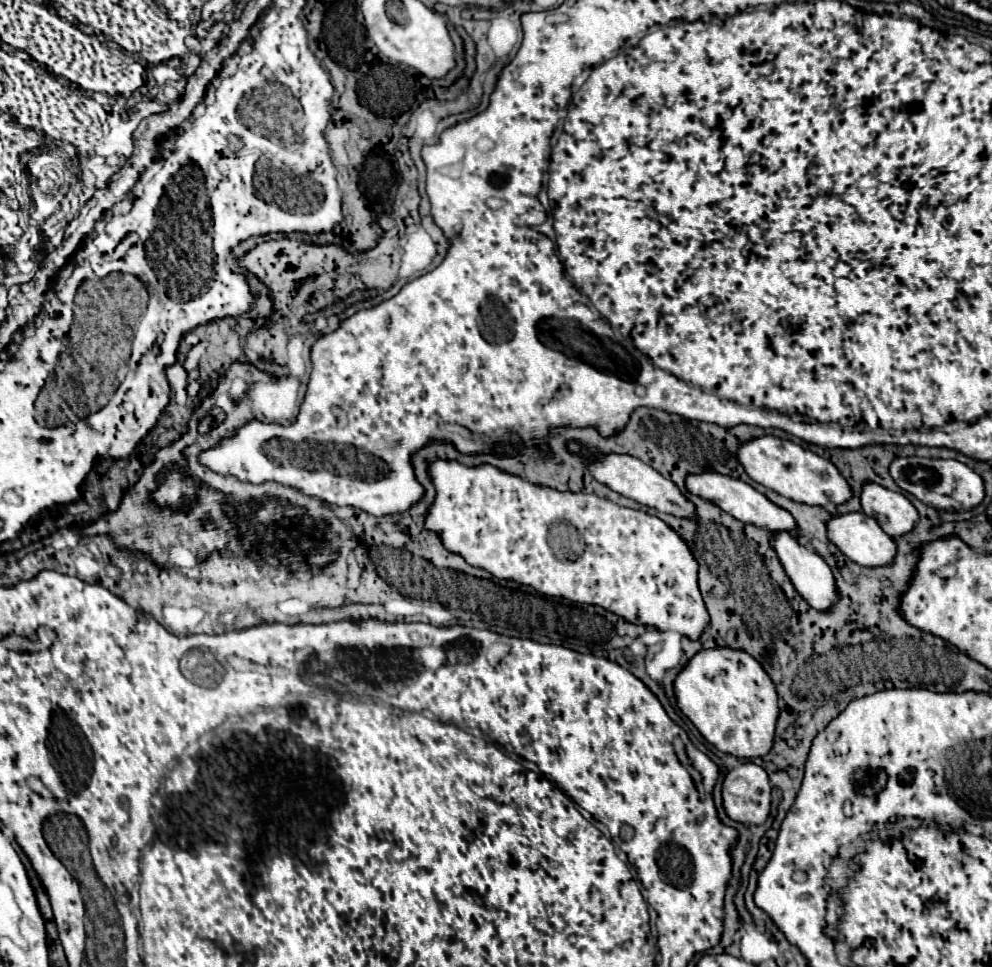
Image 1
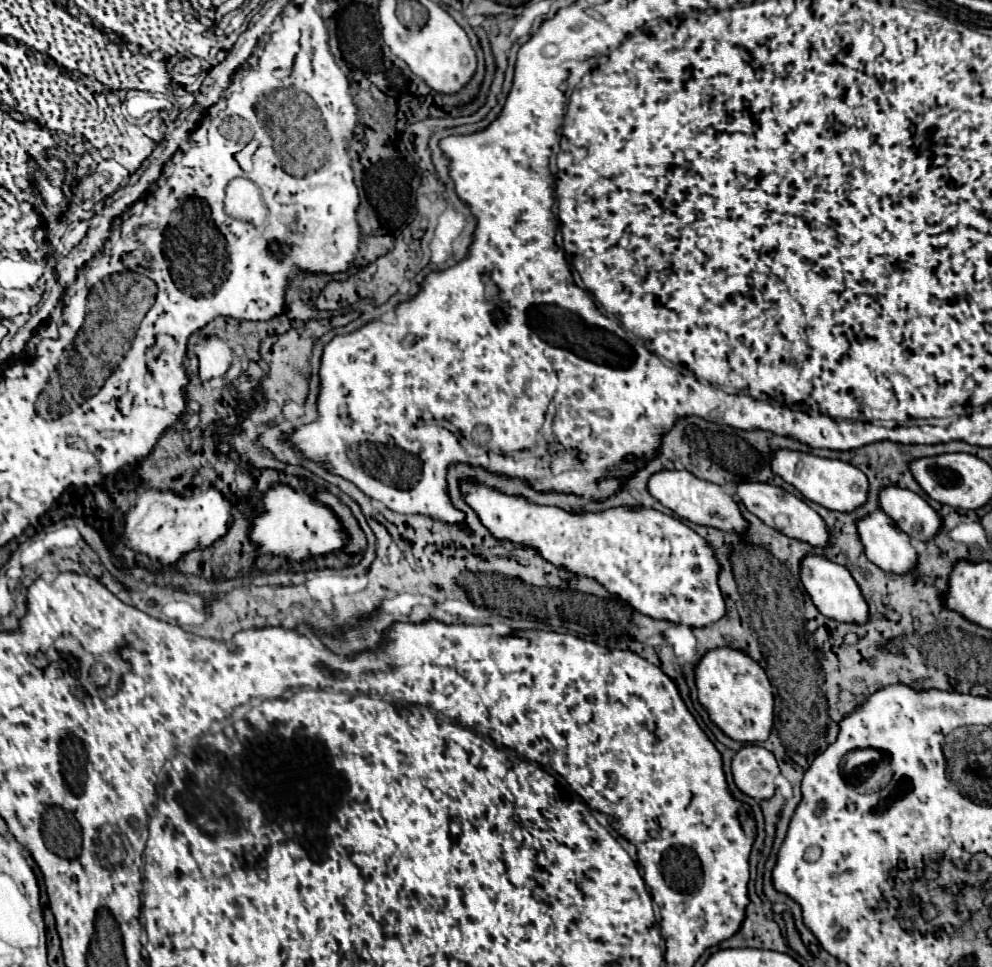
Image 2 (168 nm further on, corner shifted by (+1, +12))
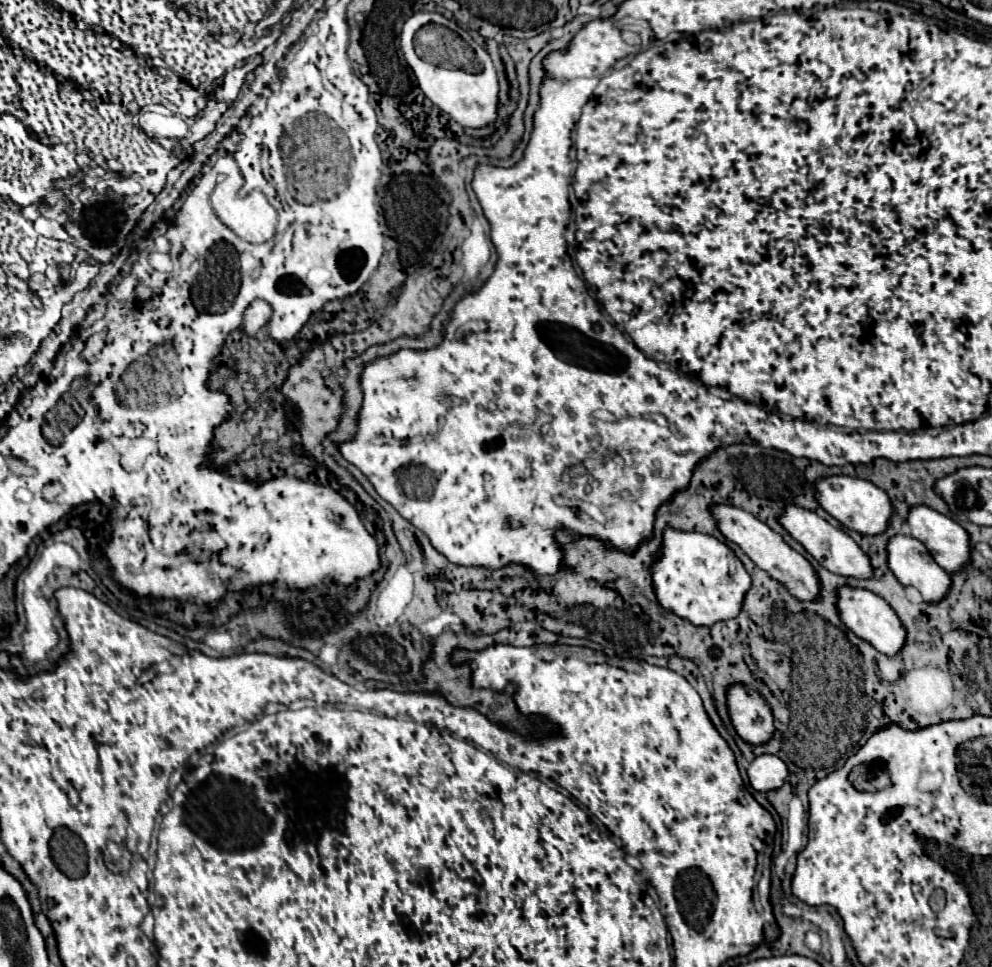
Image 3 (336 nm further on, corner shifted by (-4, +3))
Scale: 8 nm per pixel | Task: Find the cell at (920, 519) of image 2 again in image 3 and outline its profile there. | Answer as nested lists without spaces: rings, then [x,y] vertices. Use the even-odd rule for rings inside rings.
[[[915,506],[909,512],[907,524],[911,536],[921,540],[935,562],[947,572],[959,572],[971,560],[969,534],[955,520],[927,506]]]

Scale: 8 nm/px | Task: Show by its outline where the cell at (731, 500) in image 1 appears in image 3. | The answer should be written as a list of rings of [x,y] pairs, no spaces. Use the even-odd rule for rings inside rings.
[[[787,506],[781,520],[783,528],[797,540],[803,544],[803,548],[821,564],[825,566],[829,572],[839,574],[839,576],[851,576],[851,578],[863,578],[869,580],[873,576],[873,566],[869,556],[857,546],[857,542],[845,534],[843,530],[831,526],[827,520],[819,518],[815,512],[809,512],[805,508],[799,506]]]

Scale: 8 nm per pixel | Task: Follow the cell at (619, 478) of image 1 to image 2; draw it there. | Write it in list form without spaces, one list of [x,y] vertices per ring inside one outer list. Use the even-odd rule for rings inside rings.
[[[658,471],[650,475],[648,479],[648,491],[652,497],[656,497],[664,507],[672,509],[678,517],[688,519],[698,525],[708,525],[708,527],[718,527],[722,531],[732,531],[732,533],[744,533],[748,523],[742,519],[738,503],[722,491],[722,487],[702,481],[688,471]]]

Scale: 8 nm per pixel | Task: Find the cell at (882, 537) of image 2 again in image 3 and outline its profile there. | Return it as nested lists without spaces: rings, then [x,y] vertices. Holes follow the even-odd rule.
[[[895,536],[889,546],[889,568],[903,586],[915,586],[927,604],[939,604],[951,588],[951,576],[939,564],[927,548],[911,536]]]

